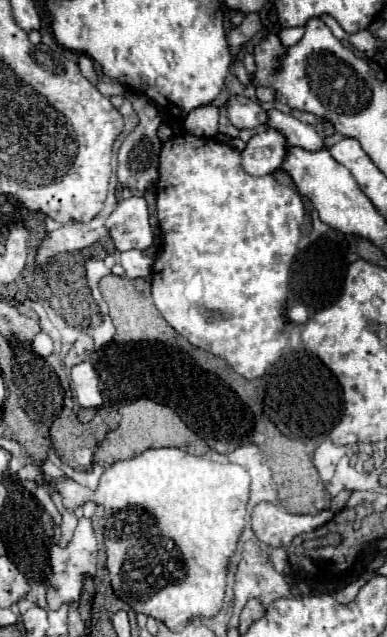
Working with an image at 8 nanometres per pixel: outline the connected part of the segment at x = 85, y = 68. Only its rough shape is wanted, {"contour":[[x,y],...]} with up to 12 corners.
{"contour":[[82,54],[78,58],[80,71],[90,82],[96,82],[94,72],[90,56]]}

